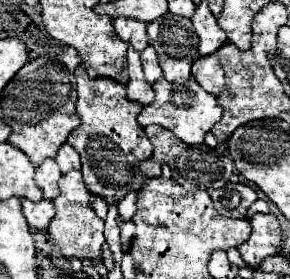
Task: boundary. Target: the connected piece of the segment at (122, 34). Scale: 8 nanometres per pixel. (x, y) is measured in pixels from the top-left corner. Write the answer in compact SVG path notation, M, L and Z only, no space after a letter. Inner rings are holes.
M116 18L114 20L116 34L122 42L130 44L136 52L142 52L148 46L148 36L146 36L146 24L140 20L132 18Z

